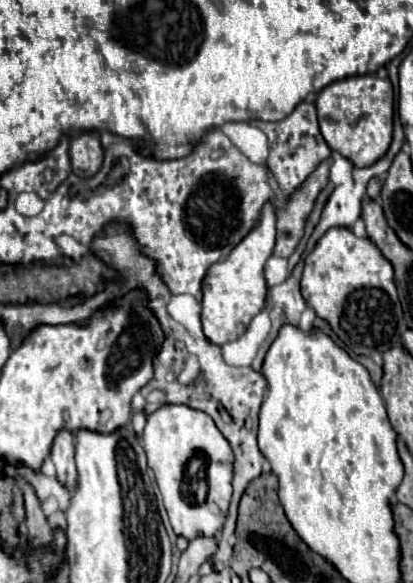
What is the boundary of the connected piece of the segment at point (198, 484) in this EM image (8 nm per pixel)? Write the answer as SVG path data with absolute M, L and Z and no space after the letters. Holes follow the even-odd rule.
M167 403L147 415L141 443L147 453L149 467L155 473L173 531L187 539L195 539L197 535L215 537L225 523L231 501L233 451L215 427L213 419L189 405ZM185 491L191 493L187 495Z

